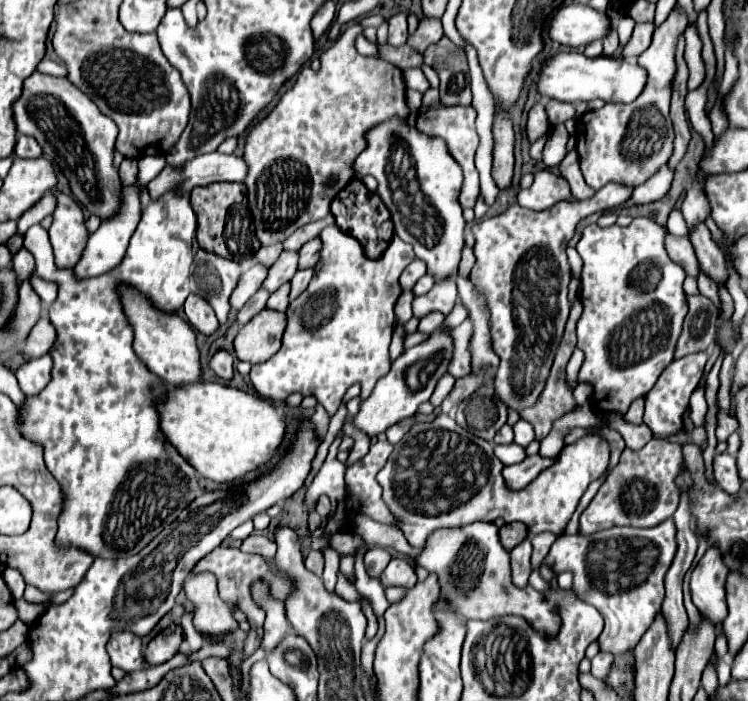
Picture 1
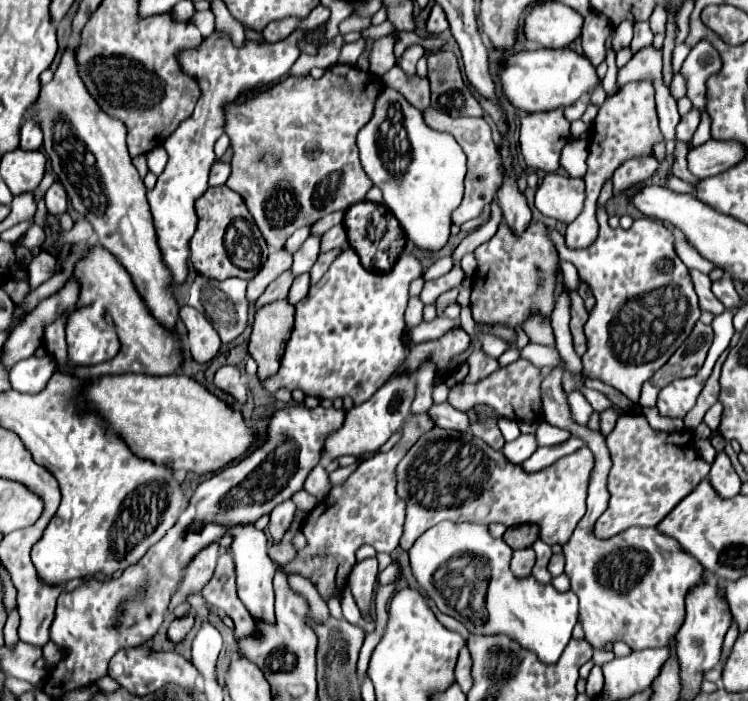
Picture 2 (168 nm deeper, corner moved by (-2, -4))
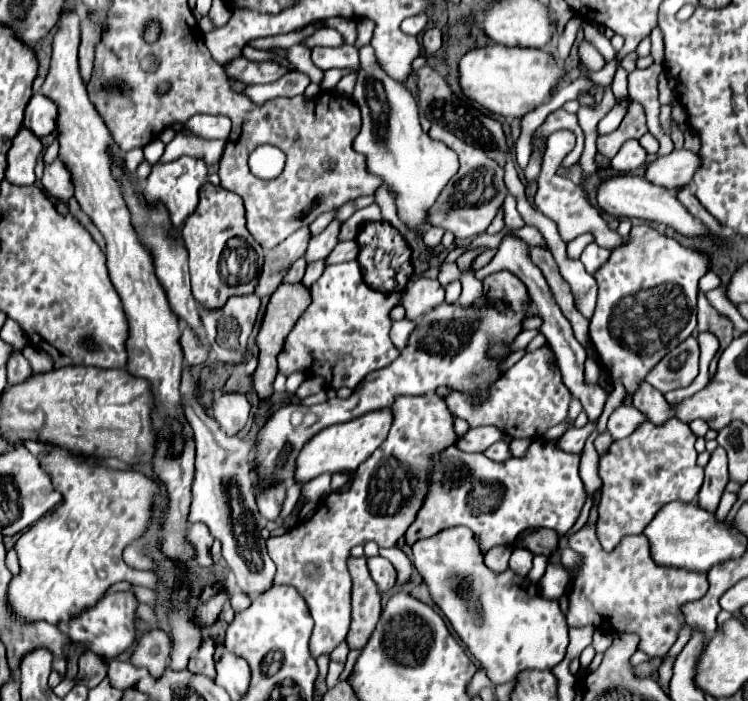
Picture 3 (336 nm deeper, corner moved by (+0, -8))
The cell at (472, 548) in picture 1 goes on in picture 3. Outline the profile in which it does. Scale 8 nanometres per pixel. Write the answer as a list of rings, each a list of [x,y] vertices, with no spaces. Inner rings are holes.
[[[464,526],[446,528],[430,538],[418,540],[412,546],[412,564],[426,582],[432,600],[450,620],[452,628],[468,646],[470,654],[486,668],[492,684],[512,682],[516,674],[526,668],[550,670],[562,662],[568,646],[568,626],[560,602],[544,598],[538,590],[538,584],[514,574],[510,568],[504,572],[490,570],[484,564],[484,554],[478,546],[478,540]]]

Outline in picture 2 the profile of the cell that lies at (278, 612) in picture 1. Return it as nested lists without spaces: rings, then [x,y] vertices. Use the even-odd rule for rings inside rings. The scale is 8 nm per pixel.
[[[254,524],[228,526],[226,532],[232,536],[230,554],[234,558],[236,590],[238,590],[242,604],[250,610],[250,614],[260,614],[260,618],[272,618],[272,614],[274,614],[272,578],[276,572],[276,564],[268,556],[268,542],[264,542],[264,532],[254,528]]]

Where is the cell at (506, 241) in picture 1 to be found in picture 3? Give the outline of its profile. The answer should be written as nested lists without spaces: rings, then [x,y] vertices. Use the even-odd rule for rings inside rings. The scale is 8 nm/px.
[[[630,140],[626,142],[620,152],[610,160],[610,166],[618,172],[618,174],[626,174],[632,170],[638,170],[646,164],[646,150],[638,144],[638,140]]]

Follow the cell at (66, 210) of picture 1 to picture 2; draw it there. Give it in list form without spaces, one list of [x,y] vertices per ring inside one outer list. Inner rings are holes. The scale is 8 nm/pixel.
[[[54,182],[54,184],[46,190],[44,200],[46,200],[48,212],[52,212],[54,216],[60,216],[62,212],[66,212],[68,194],[66,194],[66,190],[64,190],[64,186],[62,186],[60,182]]]

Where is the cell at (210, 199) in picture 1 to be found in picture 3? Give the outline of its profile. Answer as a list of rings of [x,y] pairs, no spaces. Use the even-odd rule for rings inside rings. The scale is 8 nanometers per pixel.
[[[204,184],[200,190],[200,204],[196,208],[196,212],[186,220],[184,228],[182,228],[182,240],[184,246],[190,254],[190,280],[192,280],[192,294],[198,300],[198,304],[202,304],[204,308],[220,308],[230,296],[236,294],[250,294],[256,286],[256,278],[248,280],[248,282],[240,282],[238,286],[230,286],[222,280],[220,270],[218,270],[218,262],[220,262],[220,254],[224,250],[224,244],[228,238],[232,236],[240,236],[246,238],[256,250],[258,244],[254,242],[254,238],[250,236],[250,232],[246,230],[246,220],[244,220],[244,206],[242,206],[242,198],[224,190],[222,186],[212,186],[212,184]]]

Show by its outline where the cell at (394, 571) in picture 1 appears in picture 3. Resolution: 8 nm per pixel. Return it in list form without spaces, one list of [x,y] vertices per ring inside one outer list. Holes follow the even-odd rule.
[[[382,556],[368,558],[368,570],[370,570],[370,576],[374,578],[380,592],[386,592],[386,590],[390,590],[394,586],[396,570],[386,558],[382,558]]]

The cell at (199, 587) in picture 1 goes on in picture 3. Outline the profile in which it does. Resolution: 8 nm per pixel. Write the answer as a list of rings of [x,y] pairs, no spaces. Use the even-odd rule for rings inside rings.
[[[192,524],[186,530],[186,542],[194,548],[194,562],[200,568],[210,568],[212,566],[212,556],[210,556],[210,546],[214,542],[210,530],[206,524]]]

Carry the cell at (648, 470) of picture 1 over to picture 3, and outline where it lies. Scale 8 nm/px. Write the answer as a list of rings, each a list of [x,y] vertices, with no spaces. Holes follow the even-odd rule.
[[[678,418],[668,420],[664,426],[642,422],[630,436],[612,442],[608,452],[600,456],[600,478],[604,486],[602,486],[600,506],[598,506],[596,532],[604,550],[612,550],[628,534],[642,534],[642,530],[650,524],[650,520],[664,504],[674,500],[680,502],[696,500],[698,490],[704,482],[704,468],[700,468],[696,462],[698,452],[694,450],[694,442],[696,442],[694,432],[690,430],[688,424],[680,422]]]

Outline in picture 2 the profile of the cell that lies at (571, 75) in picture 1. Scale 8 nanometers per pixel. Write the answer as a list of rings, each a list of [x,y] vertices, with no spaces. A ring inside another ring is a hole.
[[[538,48],[512,54],[508,56],[498,80],[510,104],[524,112],[544,112],[560,106],[566,108],[578,98],[584,98],[588,92],[592,92],[592,88],[600,82],[590,60],[570,48]]]

